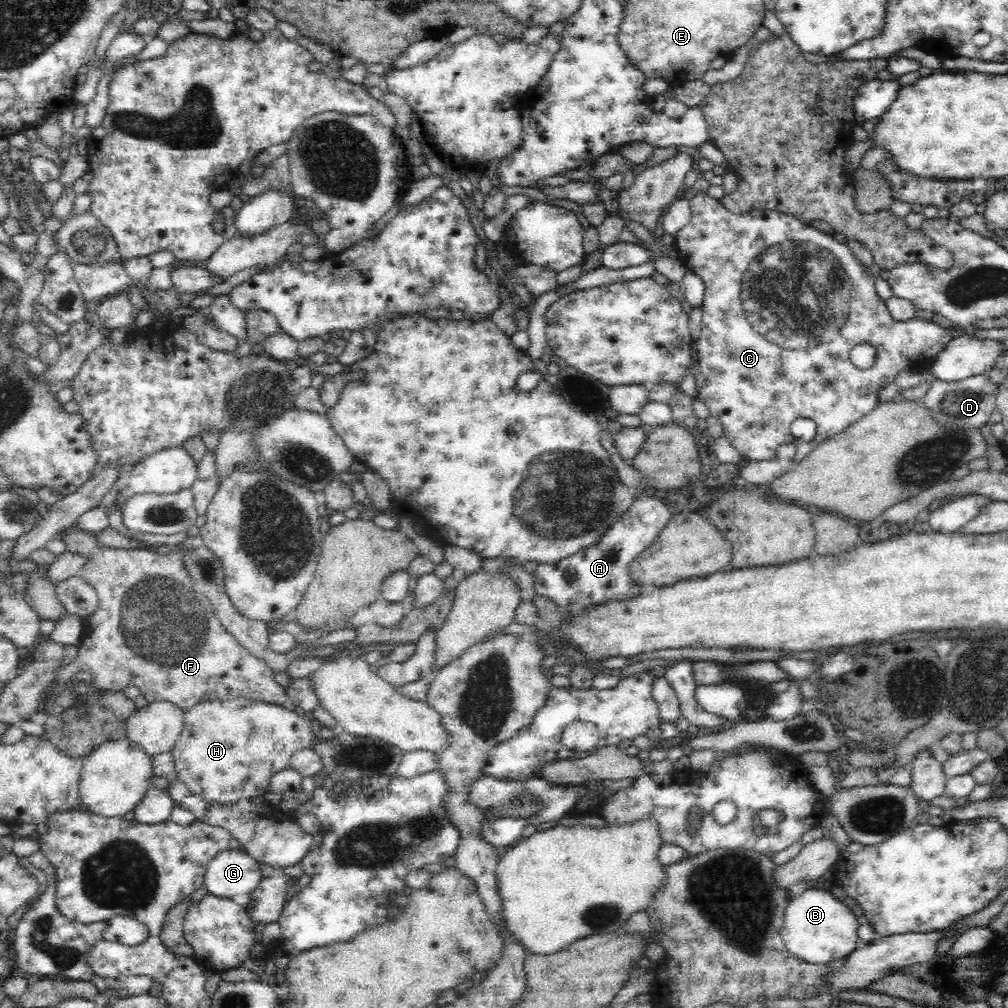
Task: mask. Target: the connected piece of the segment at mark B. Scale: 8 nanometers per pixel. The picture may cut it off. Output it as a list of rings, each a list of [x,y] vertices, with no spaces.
[[[805,889],[801,894],[791,895],[779,933],[787,951],[797,959],[811,965],[828,965],[829,962],[848,957],[857,949],[860,919],[832,890]]]

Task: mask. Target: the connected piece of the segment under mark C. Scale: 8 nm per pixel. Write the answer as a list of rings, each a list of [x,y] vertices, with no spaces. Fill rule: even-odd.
[[[692,198],[689,201],[691,219],[685,227],[682,227],[682,230],[675,234],[674,250],[686,270],[700,276],[704,283],[704,296],[700,307],[703,313],[702,331],[699,338],[693,341],[693,349],[700,374],[706,379],[706,386],[700,389],[697,394],[699,400],[704,402],[710,410],[710,414],[718,418],[723,424],[724,437],[732,443],[732,446],[747,462],[779,460],[777,448],[785,443],[790,443],[797,447],[796,455],[791,464],[799,463],[819,445],[835,437],[847,426],[854,424],[871,410],[874,410],[874,407],[880,403],[878,392],[895,383],[896,376],[900,372],[916,372],[925,368],[930,370],[937,354],[942,352],[956,336],[954,329],[944,329],[932,321],[916,320],[916,318],[905,322],[894,321],[885,302],[876,294],[874,288],[876,276],[871,274],[868,267],[860,262],[848,244],[840,243],[832,235],[826,234],[810,224],[807,225],[790,214],[782,214],[777,210],[753,210],[746,214],[737,215],[726,210],[720,199],[694,200]],[[863,344],[870,345],[876,351],[874,365],[866,370],[858,368],[850,361],[852,349]],[[797,418],[809,418],[816,423],[816,437],[811,442],[800,442],[790,432],[790,426]]]

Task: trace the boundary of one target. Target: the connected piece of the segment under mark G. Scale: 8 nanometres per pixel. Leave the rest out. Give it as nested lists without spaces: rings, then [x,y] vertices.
[[[242,848],[219,853],[212,858],[206,866],[203,886],[207,888],[208,895],[213,894],[218,898],[231,899],[236,894],[252,894],[259,887],[262,877],[261,863],[252,859]]]

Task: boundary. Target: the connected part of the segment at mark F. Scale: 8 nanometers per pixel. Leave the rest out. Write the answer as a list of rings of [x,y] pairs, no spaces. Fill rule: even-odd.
[[[78,531],[69,533],[63,540],[66,550],[86,557],[80,577],[96,590],[99,604],[98,609],[86,617],[88,624],[78,644],[77,659],[57,670],[55,690],[68,690],[70,675],[84,670],[93,674],[94,690],[122,691],[134,685],[149,703],[171,702],[183,711],[214,699],[225,701],[242,697],[278,706],[289,699],[286,688],[276,681],[268,664],[250,654],[222,626],[210,601],[194,589],[182,551],[156,554],[148,549],[110,548],[100,544],[96,537]]]

